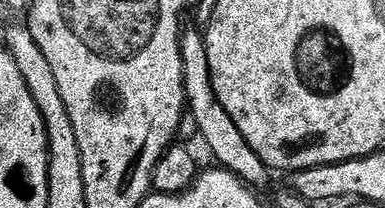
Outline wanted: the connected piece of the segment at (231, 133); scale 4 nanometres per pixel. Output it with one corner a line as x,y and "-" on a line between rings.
185,26
180,32
180,56
182,57
182,77
184,78
184,97
186,100
186,111
192,115
192,123
196,126
198,134
204,138
208,151
217,159
219,166
225,171
234,173
244,184
253,189
261,189
268,183
270,168
264,164
246,145
246,137
238,133
238,125
234,125
234,117
222,109
218,97
214,93
214,85
210,81
210,65
206,57
206,41
204,31
201,28

